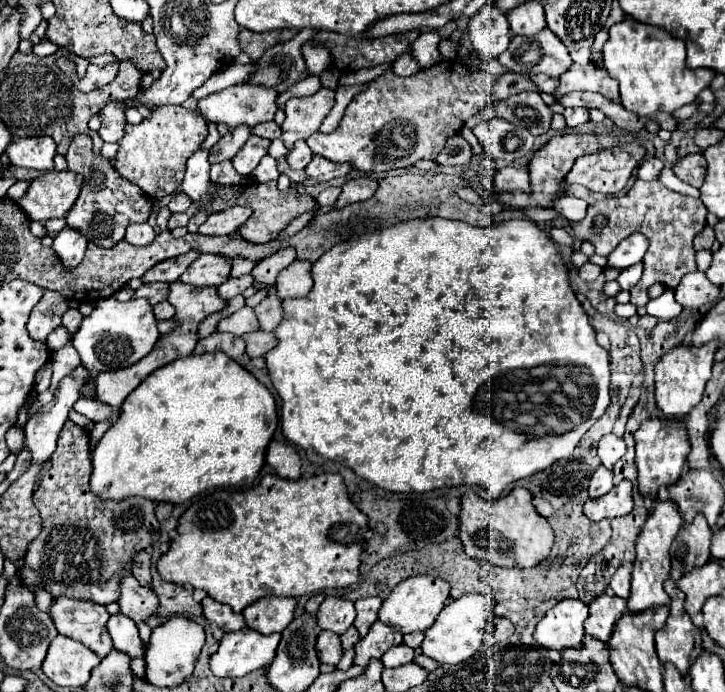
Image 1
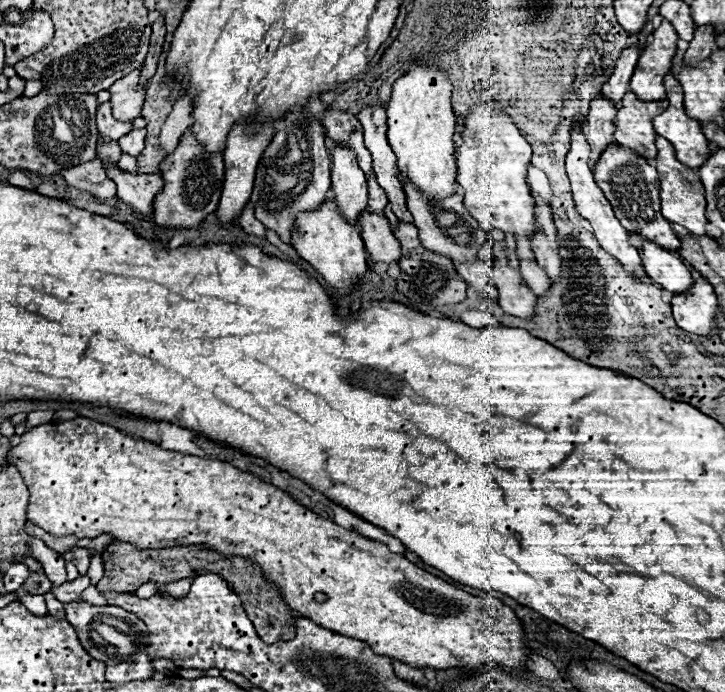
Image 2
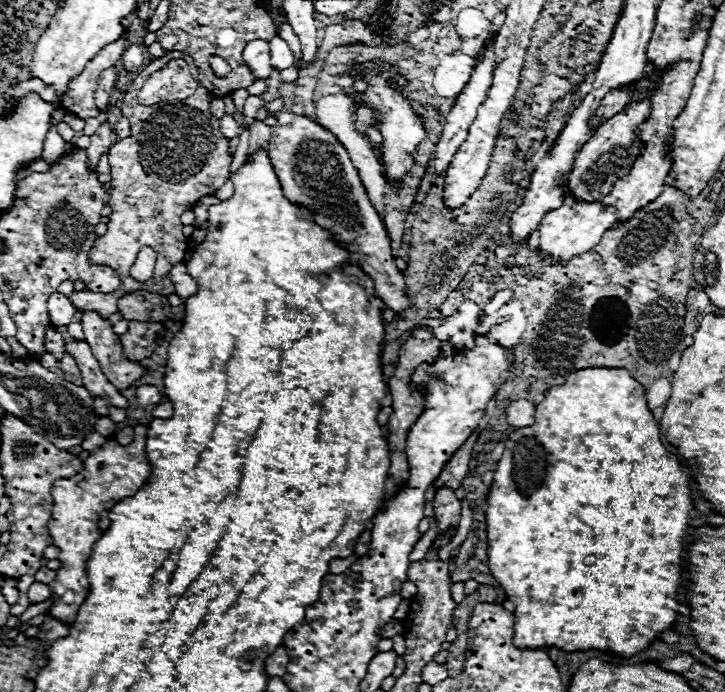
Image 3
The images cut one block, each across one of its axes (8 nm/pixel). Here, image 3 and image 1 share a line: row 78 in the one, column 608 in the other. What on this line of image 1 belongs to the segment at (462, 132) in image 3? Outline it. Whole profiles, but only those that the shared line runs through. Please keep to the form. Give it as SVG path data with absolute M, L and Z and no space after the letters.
M598 466L596 472L592 474L590 478L590 486L588 486L588 494L592 498L598 498L598 496L604 496L606 492L612 490L612 470L604 468L604 466Z

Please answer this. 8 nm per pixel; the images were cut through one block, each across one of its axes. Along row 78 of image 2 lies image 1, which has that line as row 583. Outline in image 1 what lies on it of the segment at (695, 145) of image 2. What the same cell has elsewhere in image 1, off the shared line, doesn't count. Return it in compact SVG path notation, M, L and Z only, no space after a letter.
M668 578L664 588L670 596L670 616L662 630L656 634L656 652L662 662L672 662L682 676L688 676L688 668L692 666L694 658L702 652L700 630L692 624L690 616L686 614L682 602L684 594L678 590L676 582Z

